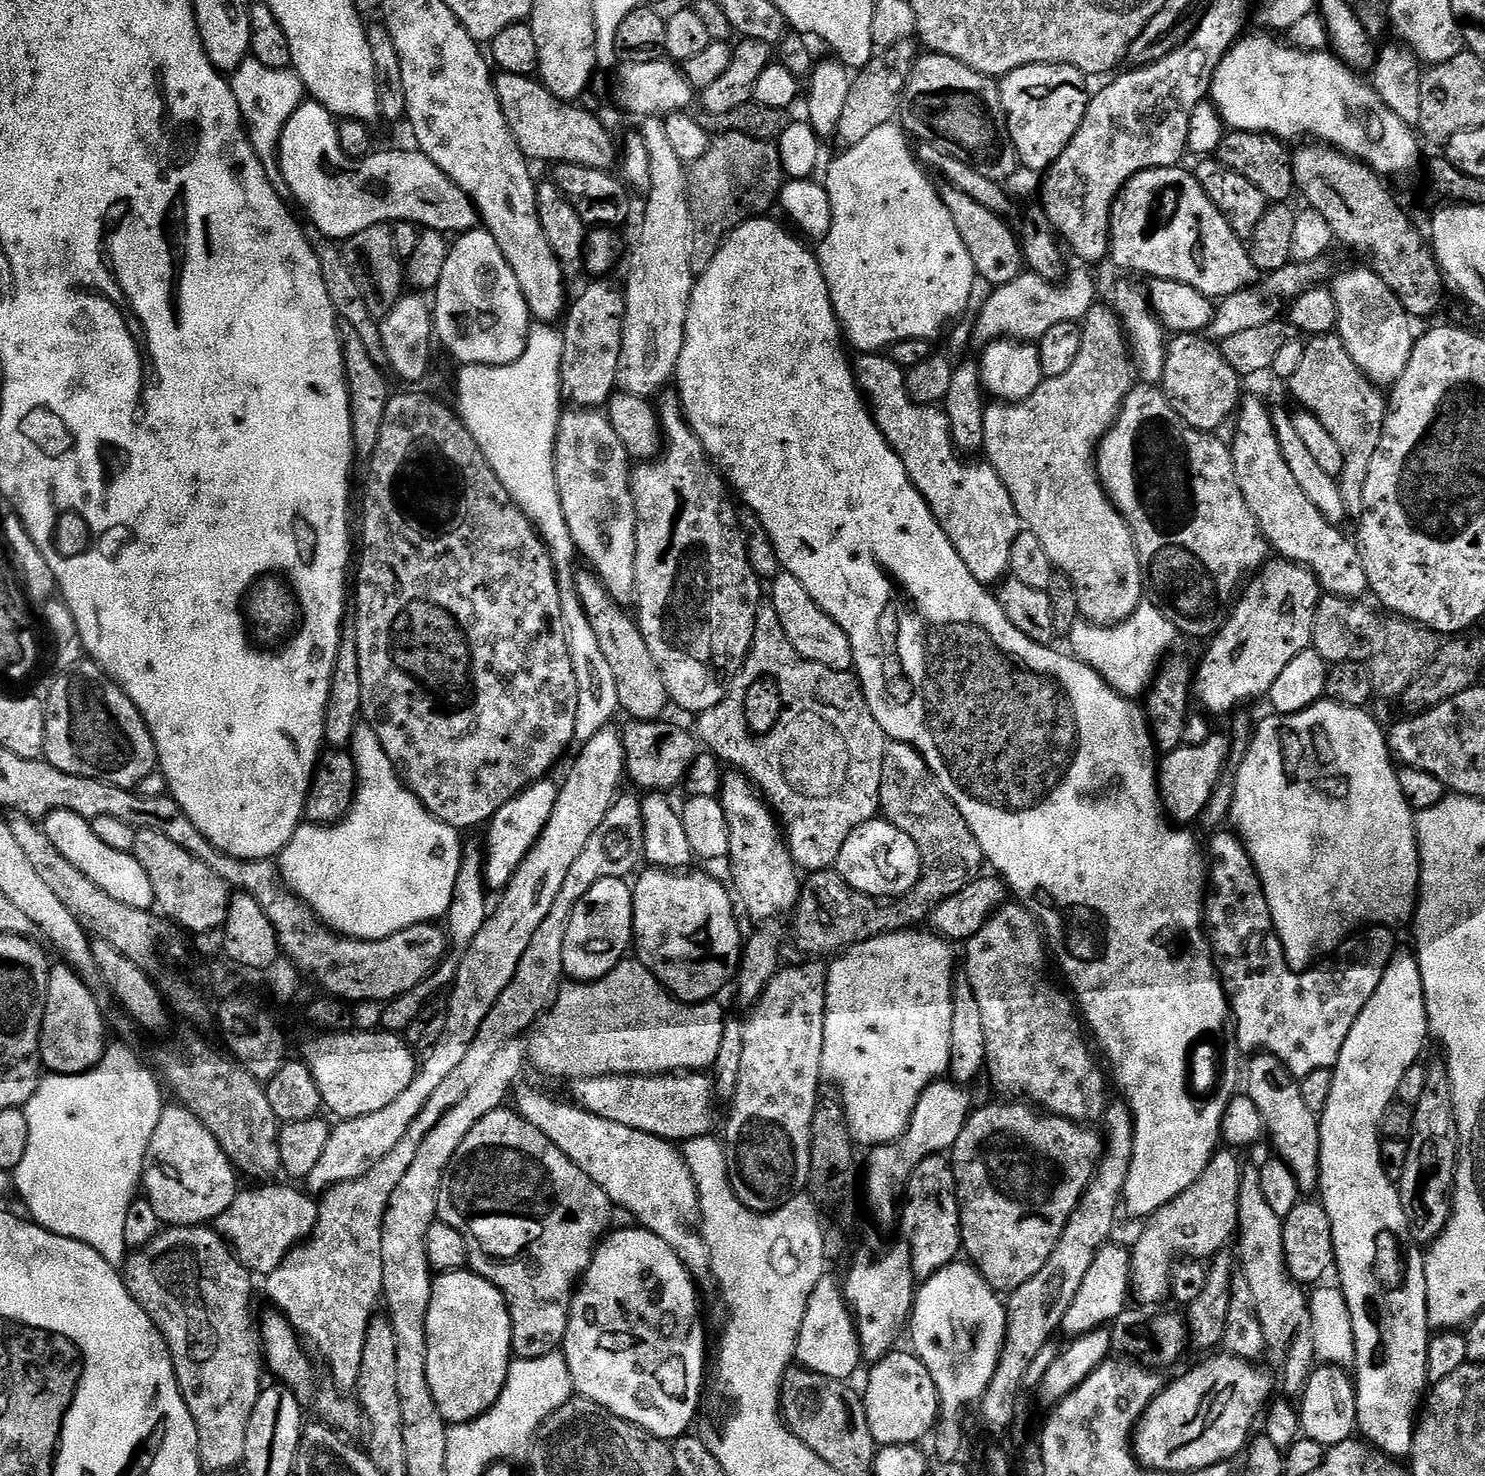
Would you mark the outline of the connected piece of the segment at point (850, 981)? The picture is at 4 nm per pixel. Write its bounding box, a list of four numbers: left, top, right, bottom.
[822,930,952,1146]

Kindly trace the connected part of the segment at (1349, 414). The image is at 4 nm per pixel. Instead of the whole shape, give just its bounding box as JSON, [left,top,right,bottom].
[1290,335,1386,462]

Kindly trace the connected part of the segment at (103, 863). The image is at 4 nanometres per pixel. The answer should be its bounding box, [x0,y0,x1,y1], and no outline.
[42,810,155,910]

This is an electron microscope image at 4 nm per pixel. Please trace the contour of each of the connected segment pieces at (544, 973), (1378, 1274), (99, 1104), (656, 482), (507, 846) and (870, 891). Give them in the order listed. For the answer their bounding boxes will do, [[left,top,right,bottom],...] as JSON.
[[263,795,645,1389],[1318,951,1430,1458],[14,1042,166,1266],[631,390,762,714],[484,778,557,890],[835,820,920,898]]

